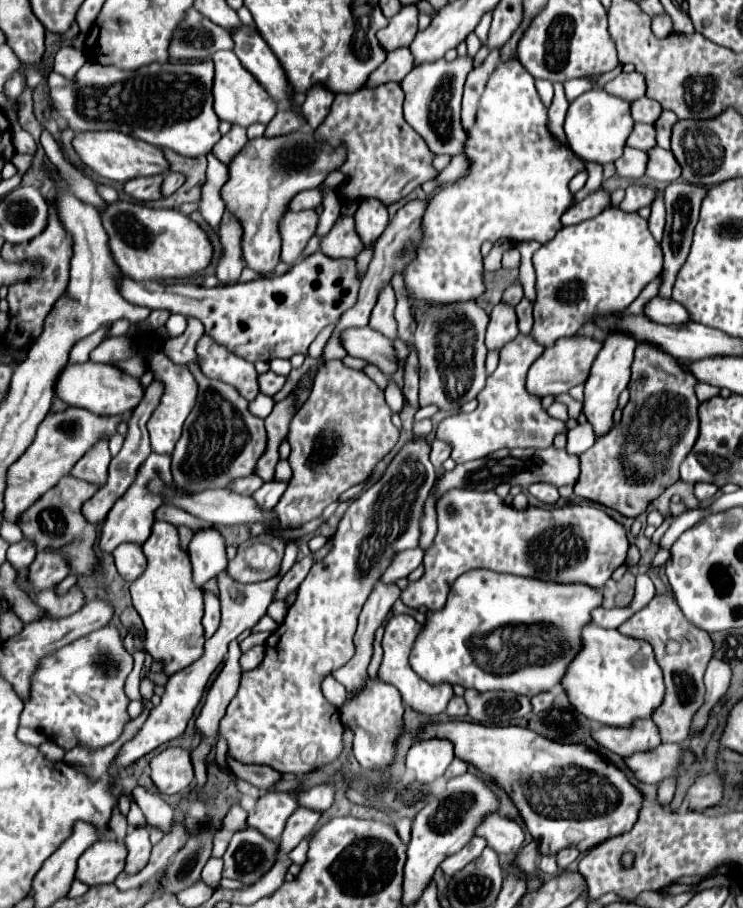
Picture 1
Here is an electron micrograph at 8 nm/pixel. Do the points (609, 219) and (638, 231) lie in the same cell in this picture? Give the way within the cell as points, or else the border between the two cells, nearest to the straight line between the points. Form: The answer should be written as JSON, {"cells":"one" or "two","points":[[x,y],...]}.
{"cells":"one","points":[[624,224]]}

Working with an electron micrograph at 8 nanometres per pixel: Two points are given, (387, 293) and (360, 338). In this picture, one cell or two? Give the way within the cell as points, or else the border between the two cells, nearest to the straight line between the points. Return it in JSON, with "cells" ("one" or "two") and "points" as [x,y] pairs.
{"cells":"two","points":[[368,326],[371,327],[371,329],[374,329],[375,331],[380,331],[389,339],[394,340]]}

